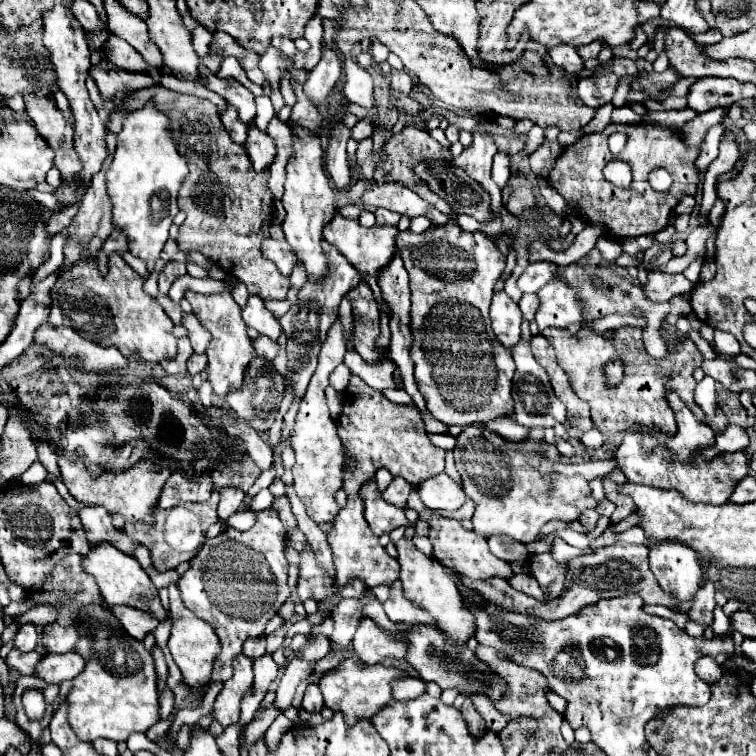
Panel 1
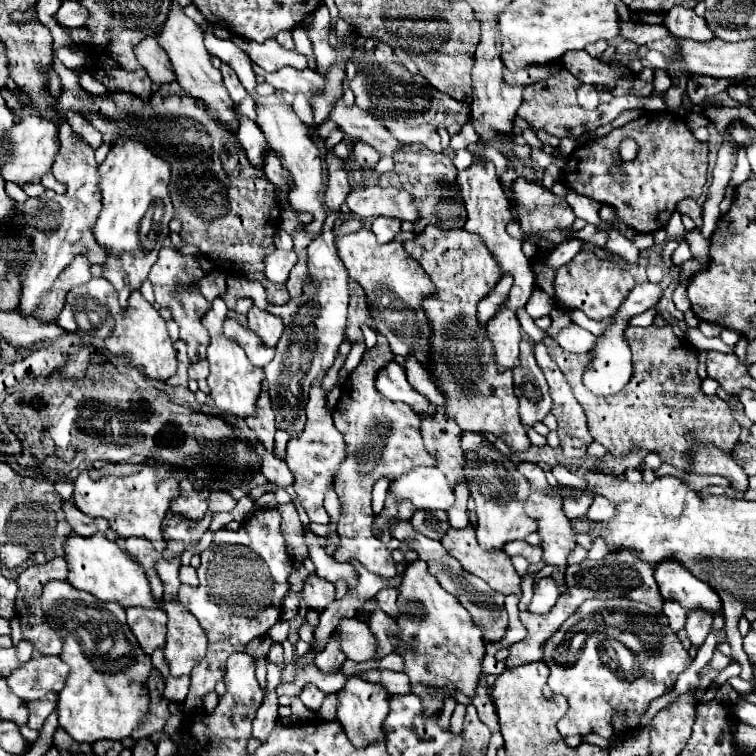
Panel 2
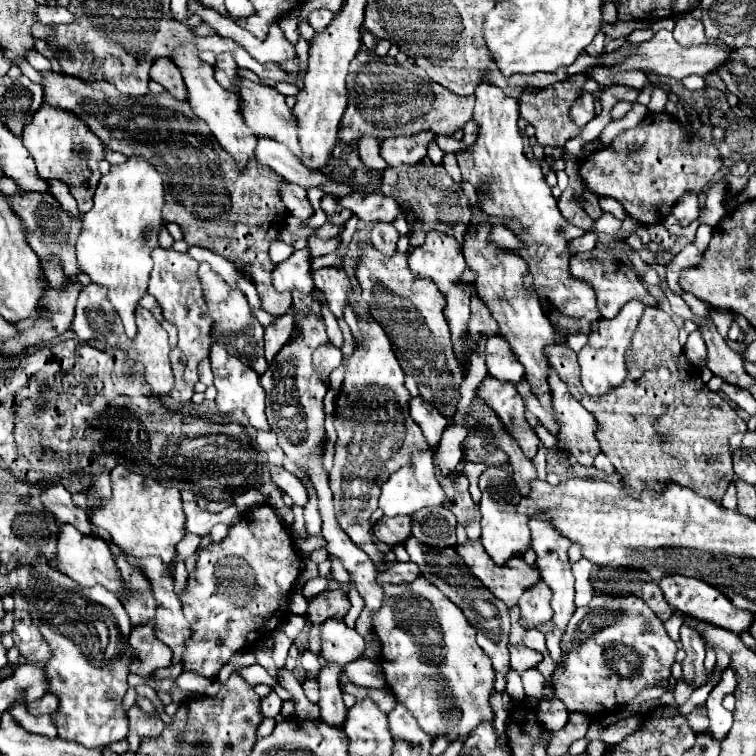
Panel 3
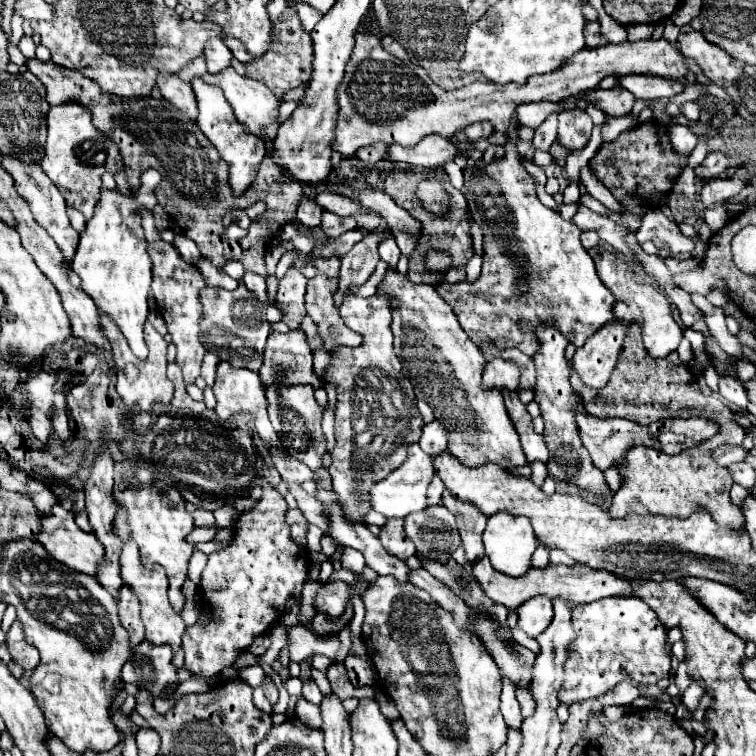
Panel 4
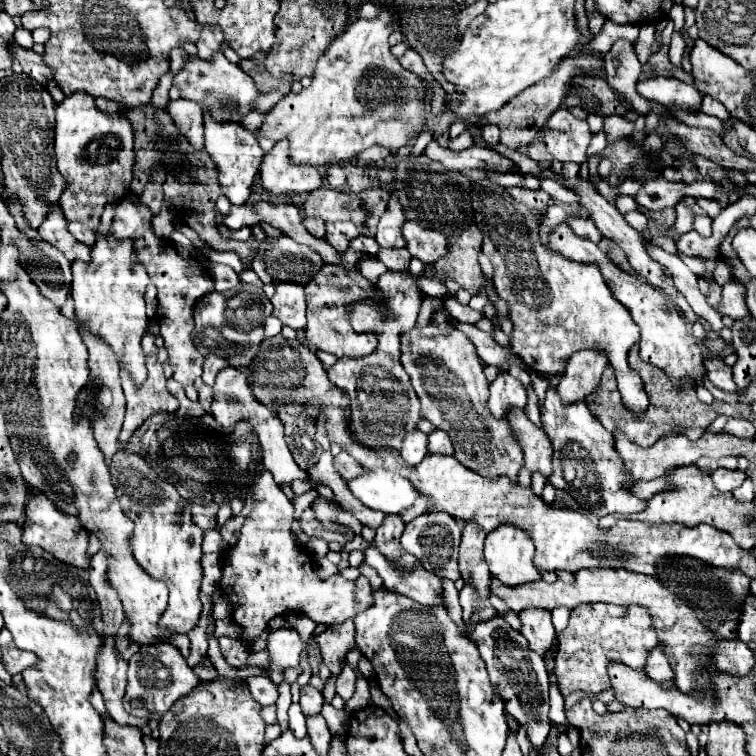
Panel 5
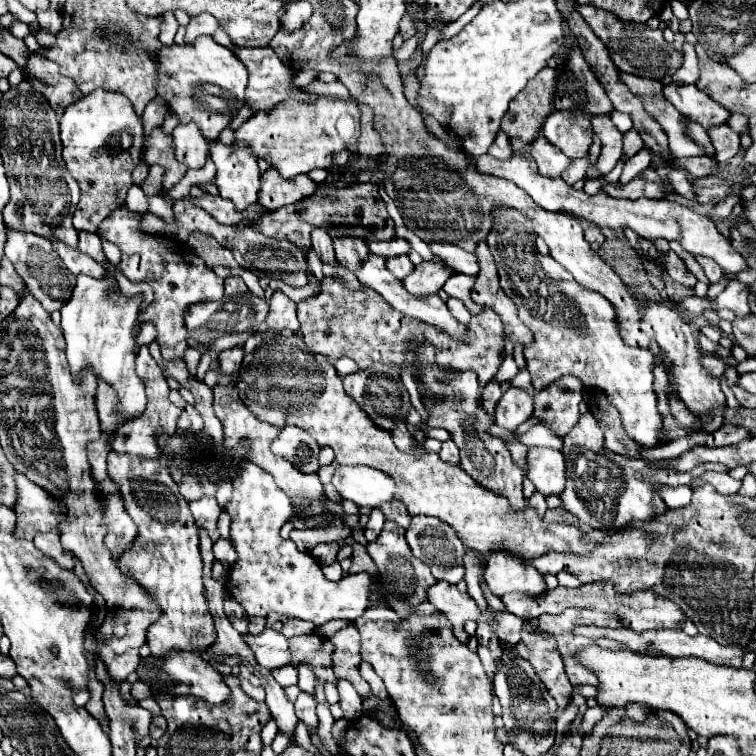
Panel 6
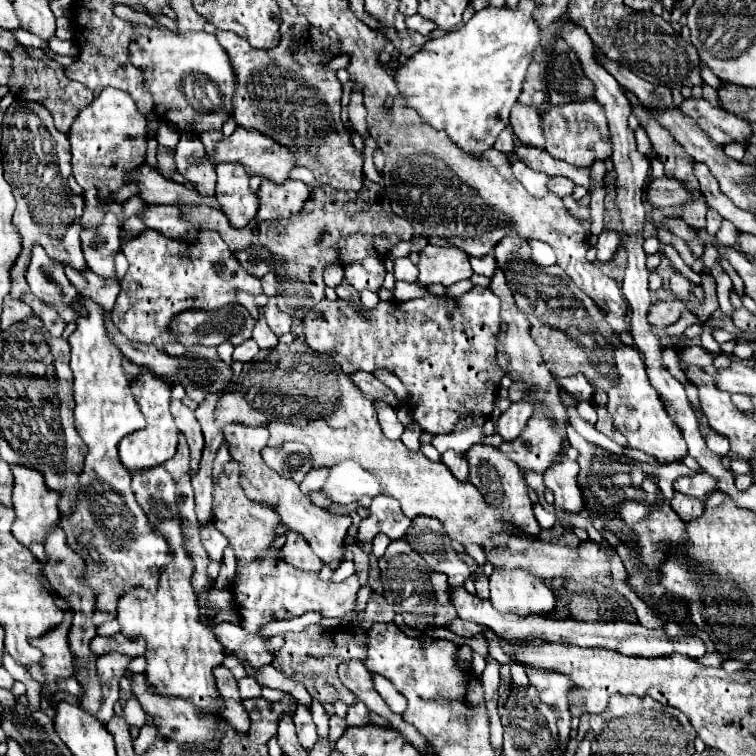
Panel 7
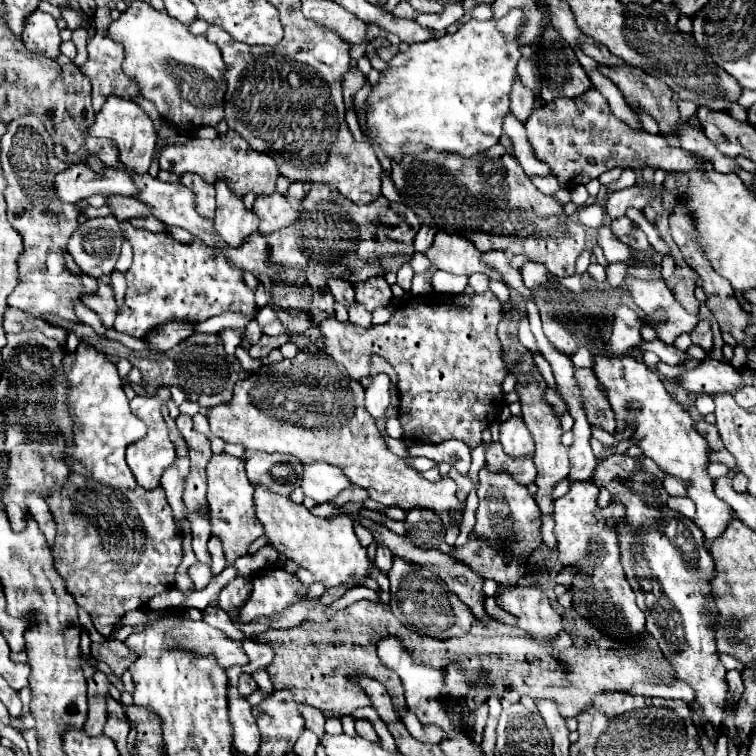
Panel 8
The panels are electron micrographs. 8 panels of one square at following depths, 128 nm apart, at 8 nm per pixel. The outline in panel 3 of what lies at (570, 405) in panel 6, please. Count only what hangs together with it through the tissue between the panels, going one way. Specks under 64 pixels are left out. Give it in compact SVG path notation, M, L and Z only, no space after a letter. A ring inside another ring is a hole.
M630 300L628 304L622 306L620 314L612 320L600 320L600 328L590 334L588 344L578 352L578 364L582 368L582 386L588 394L606 394L618 386L628 376L628 366L626 366L626 352L632 342L632 334L638 326L638 320L644 312L646 304L642 300Z

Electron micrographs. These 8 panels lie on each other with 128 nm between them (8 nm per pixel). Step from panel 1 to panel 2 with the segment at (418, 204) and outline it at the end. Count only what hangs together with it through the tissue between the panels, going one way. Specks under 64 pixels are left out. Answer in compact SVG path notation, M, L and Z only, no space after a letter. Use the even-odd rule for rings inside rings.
M382 186L356 188L348 194L346 204L358 218L394 216L408 222L416 222L420 218L412 194L398 188L382 188Z

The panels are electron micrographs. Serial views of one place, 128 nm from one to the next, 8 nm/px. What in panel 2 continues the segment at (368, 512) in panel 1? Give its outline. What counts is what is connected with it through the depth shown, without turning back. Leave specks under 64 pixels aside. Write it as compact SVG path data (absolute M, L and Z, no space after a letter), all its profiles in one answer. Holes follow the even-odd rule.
M390 520L390 532L394 538L398 540L406 540L406 542L412 542L412 548L418 552L418 558L422 558L426 564L428 564L428 570L438 578L438 582L452 594L458 594L458 602L470 612L472 620L476 626L480 626L482 630L482 636L484 640L490 640L490 642L496 642L496 640L502 640L504 638L504 630L508 626L508 614L504 610L504 594L500 592L494 592L484 580L464 572L458 564L458 560L454 560L452 556L448 556L442 548L442 544L438 540L430 540L430 538L424 538L420 536L418 532L414 532L410 520Z

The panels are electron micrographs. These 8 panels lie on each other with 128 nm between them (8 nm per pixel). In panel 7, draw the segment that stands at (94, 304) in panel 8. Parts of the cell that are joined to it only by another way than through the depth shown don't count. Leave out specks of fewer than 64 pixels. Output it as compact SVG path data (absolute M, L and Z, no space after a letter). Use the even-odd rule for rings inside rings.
M72 266L66 268L66 276L78 292L84 292L84 296L92 296L92 300L96 300L96 304L100 304L102 308L108 308L108 312L112 310L114 300L120 292L120 282L116 278L102 278L90 268L78 272Z

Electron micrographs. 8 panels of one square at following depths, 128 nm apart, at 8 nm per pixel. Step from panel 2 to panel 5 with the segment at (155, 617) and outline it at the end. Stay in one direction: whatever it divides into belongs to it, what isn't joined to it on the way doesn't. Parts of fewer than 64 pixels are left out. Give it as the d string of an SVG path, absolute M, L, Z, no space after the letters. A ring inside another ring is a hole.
M158 642L150 646L140 646L140 650L130 658L128 666L128 688L126 698L142 696L146 700L146 708L156 714L164 714L170 710L170 706L180 698L186 696L192 688L196 688L200 680L194 676L192 668L182 658L180 650L174 648L168 642Z

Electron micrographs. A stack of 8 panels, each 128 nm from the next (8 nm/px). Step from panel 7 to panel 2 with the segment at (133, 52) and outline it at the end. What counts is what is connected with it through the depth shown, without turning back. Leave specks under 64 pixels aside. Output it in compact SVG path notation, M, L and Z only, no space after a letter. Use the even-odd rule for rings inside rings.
M262 96L256 104L258 118L256 124L264 132L268 144L276 150L284 170L290 172L292 176L292 186L288 192L288 204L296 214L310 214L312 222L302 224L302 232L308 236L318 236L324 220L328 216L328 206L324 204L324 168L322 168L322 158L320 158L320 146L318 138L310 132L310 128L294 114L292 106L284 102L284 98L278 96Z

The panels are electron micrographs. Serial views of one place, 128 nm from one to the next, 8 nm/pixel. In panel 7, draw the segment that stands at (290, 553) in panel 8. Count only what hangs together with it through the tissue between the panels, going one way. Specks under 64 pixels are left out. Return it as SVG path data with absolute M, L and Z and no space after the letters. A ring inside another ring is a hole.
M234 422L234 424L226 424L222 428L222 432L224 432L224 438L226 438L228 452L230 452L232 460L240 462L240 466L244 468L244 480L242 480L244 492L248 492L248 496L252 496L252 500L276 504L276 508L280 508L282 524L286 524L294 532L300 532L308 540L308 544L314 550L314 554L324 564L328 564L332 568L338 568L338 564L342 562L346 530L352 524L350 516L332 516L328 510L314 506L310 496L304 494L294 480L282 478L276 470L272 470L264 462L260 450L268 444L268 430L266 428L248 428L244 424L236 424Z

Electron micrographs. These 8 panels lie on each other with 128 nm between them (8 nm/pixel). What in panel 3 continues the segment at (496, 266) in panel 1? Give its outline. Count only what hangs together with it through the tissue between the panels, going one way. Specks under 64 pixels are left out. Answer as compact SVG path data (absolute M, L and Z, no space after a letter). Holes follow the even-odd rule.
M432 230L432 232L428 232L426 242L422 246L414 248L408 254L408 266L410 266L410 270L416 276L424 276L424 278L434 280L436 286L438 286L438 290L444 294L444 298L446 298L444 318L446 318L446 322L450 326L454 352L456 352L458 358L466 356L464 342L470 338L470 334L468 334L468 320L470 320L470 298L472 298L472 290L470 290L468 284L460 282L462 280L462 272L466 270L464 254L462 254L462 244L456 238L448 236L448 234L442 234L438 230ZM486 376L476 388L476 400L488 404L500 418L504 430L518 442L524 456L534 458L538 448L538 436L524 418L524 402L512 382L500 382Z

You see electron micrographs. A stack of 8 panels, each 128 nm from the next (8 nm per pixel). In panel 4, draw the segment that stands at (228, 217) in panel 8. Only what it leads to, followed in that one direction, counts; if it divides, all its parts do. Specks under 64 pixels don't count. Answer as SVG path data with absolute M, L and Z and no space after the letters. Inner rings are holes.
M194 76L190 80L192 90L196 94L196 102L198 102L198 126L202 128L202 132L212 140L212 144L216 146L216 150L220 152L220 156L224 158L224 162L230 166L230 186L234 190L236 196L244 194L250 186L250 182L254 180L258 166L262 162L262 158L266 156L266 144L262 140L256 140L256 136L252 136L250 132L244 132L244 128L240 128L238 120L234 118L234 112L228 104L228 100L224 98L222 90L218 86L210 86L208 82L202 80L202 76Z

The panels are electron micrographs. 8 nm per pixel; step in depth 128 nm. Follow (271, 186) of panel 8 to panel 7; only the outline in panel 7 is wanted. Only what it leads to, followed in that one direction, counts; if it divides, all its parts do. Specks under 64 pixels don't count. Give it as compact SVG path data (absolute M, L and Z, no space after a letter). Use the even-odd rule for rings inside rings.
M236 128L232 136L222 138L216 144L216 156L208 158L212 164L220 164L220 162L242 162L248 168L248 174L260 174L276 184L282 184L284 180L288 180L292 168L298 166L296 156L282 144L278 144L276 140L272 140L270 136L256 132L254 128L246 130L246 128Z

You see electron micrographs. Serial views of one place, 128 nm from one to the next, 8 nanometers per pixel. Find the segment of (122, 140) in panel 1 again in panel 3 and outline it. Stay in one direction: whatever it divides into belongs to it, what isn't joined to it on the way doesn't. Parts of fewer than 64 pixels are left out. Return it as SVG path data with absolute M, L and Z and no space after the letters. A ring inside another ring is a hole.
M130 156L124 164L116 164L104 174L94 192L94 206L84 214L84 232L80 232L80 240L76 242L76 256L82 272L90 276L94 284L102 284L108 288L108 298L114 304L118 316L122 318L124 330L128 336L136 334L134 324L134 308L138 300L144 296L148 288L148 276L152 270L152 250L158 246L158 234L166 226L162 218L164 208L164 184L160 172L148 164L142 156Z

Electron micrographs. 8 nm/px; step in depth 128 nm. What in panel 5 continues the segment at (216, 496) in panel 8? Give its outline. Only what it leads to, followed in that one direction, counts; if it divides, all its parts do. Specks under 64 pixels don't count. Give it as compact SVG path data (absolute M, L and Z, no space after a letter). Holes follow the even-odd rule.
M268 470L258 476L252 494L256 506L246 516L238 542L224 554L220 580L220 590L228 596L234 608L232 618L240 626L242 640L252 642L260 638L270 618L292 610L304 612L316 624L340 624L372 604L372 588L364 576L358 580L346 580L342 574L328 580L318 580L314 576L310 556L294 540L290 530L294 522L294 506Z

